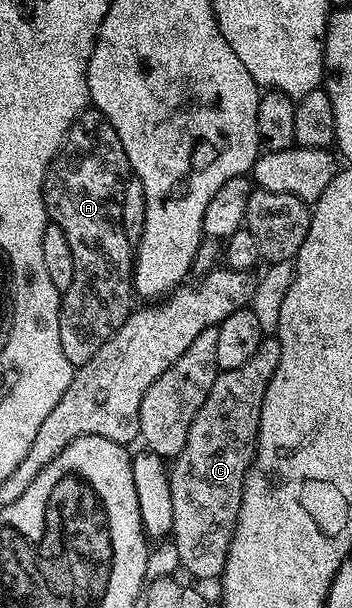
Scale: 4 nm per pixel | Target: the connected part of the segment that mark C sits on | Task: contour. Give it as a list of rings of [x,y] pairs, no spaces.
[[[264,336],[261,347],[241,367],[224,369],[213,383],[209,395],[205,395],[205,403],[201,403],[201,411],[193,415],[193,427],[189,427],[189,439],[185,447],[170,462],[171,490],[173,491],[173,527],[170,536],[177,547],[179,564],[188,569],[195,577],[218,578],[225,567],[225,559],[229,555],[229,547],[233,539],[233,531],[237,527],[237,515],[243,502],[243,488],[247,472],[255,458],[255,444],[259,438],[261,423],[261,403],[265,403],[265,387],[269,387],[269,379],[273,379],[273,371],[277,371],[277,363],[281,363],[281,343],[278,336]]]

